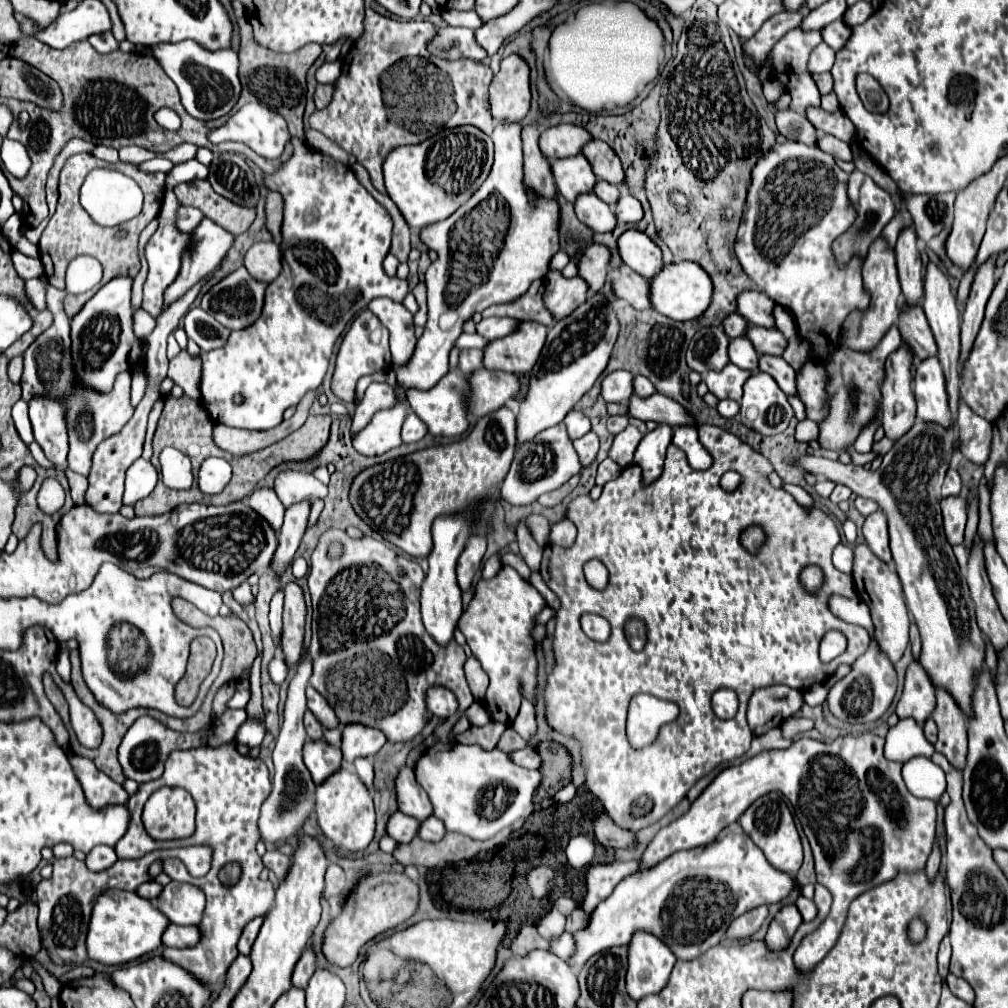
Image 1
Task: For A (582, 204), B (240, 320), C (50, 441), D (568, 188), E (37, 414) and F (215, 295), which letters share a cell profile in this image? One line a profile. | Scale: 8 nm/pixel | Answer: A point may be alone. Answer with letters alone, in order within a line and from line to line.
A
B F
C E
D

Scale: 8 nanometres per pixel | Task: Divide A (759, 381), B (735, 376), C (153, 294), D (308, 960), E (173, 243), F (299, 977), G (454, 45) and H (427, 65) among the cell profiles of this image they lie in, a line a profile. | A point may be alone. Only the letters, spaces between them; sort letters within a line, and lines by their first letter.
A
B
C E
D F
G
H

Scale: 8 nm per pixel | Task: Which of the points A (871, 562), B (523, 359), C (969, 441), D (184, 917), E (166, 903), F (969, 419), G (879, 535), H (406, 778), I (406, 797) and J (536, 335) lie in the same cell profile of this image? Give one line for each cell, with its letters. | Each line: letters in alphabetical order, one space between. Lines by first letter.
A
B J
C F
D E
G
H I

